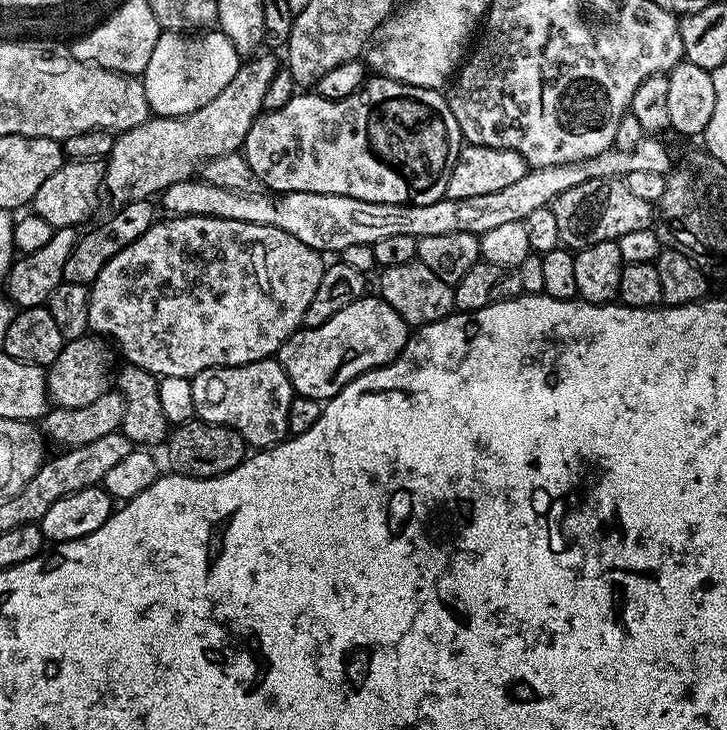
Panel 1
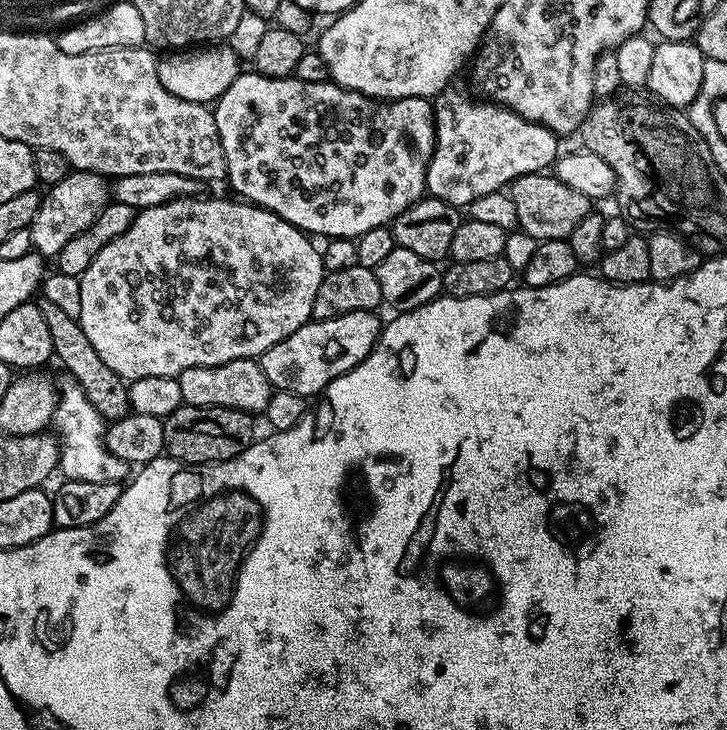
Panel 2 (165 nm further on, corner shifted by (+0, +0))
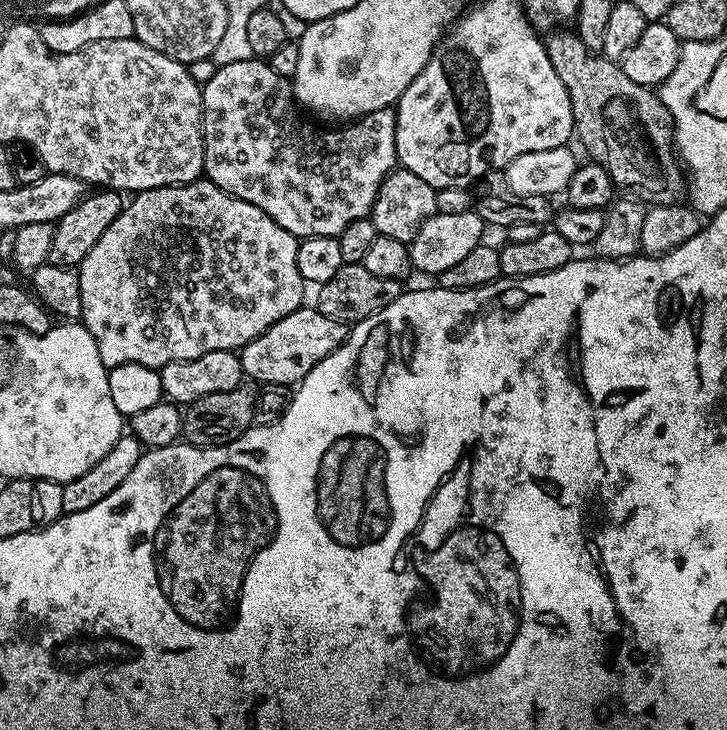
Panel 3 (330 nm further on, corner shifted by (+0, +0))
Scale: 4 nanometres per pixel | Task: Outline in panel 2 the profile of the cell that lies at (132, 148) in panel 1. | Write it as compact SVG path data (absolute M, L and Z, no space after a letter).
M69 171L62 182L51 185L43 193L38 214L34 214L32 225L29 226L28 233L32 239L32 246L45 258L54 258L74 238L74 234L82 234L98 214L110 203L110 184L105 177L96 172Z

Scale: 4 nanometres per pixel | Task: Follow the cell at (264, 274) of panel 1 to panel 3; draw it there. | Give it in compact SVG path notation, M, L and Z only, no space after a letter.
M207 178L195 180L192 184L161 186L135 193L125 203L122 214L118 214L118 218L114 218L114 222L110 222L106 234L102 234L102 238L98 238L98 242L94 242L94 250L90 250L90 254L86 254L86 258L82 258L82 262L78 266L82 286L80 320L86 331L94 338L94 342L98 346L98 354L108 369L123 364L141 364L159 370L170 362L202 358L202 354L210 354L210 350L236 352L250 342L254 342L254 338L258 338L258 334L270 330L270 326L274 326L274 322L286 318L286 314L294 314L294 310L298 310L305 303L306 282L302 278L302 274L298 274L299 245L300 240L294 234L282 230L282 226L278 226L278 222L274 222L274 218L270 218L265 212L258 210L258 206L254 206L242 198L234 198L230 194L226 194L226 190L222 190L213 180Z

